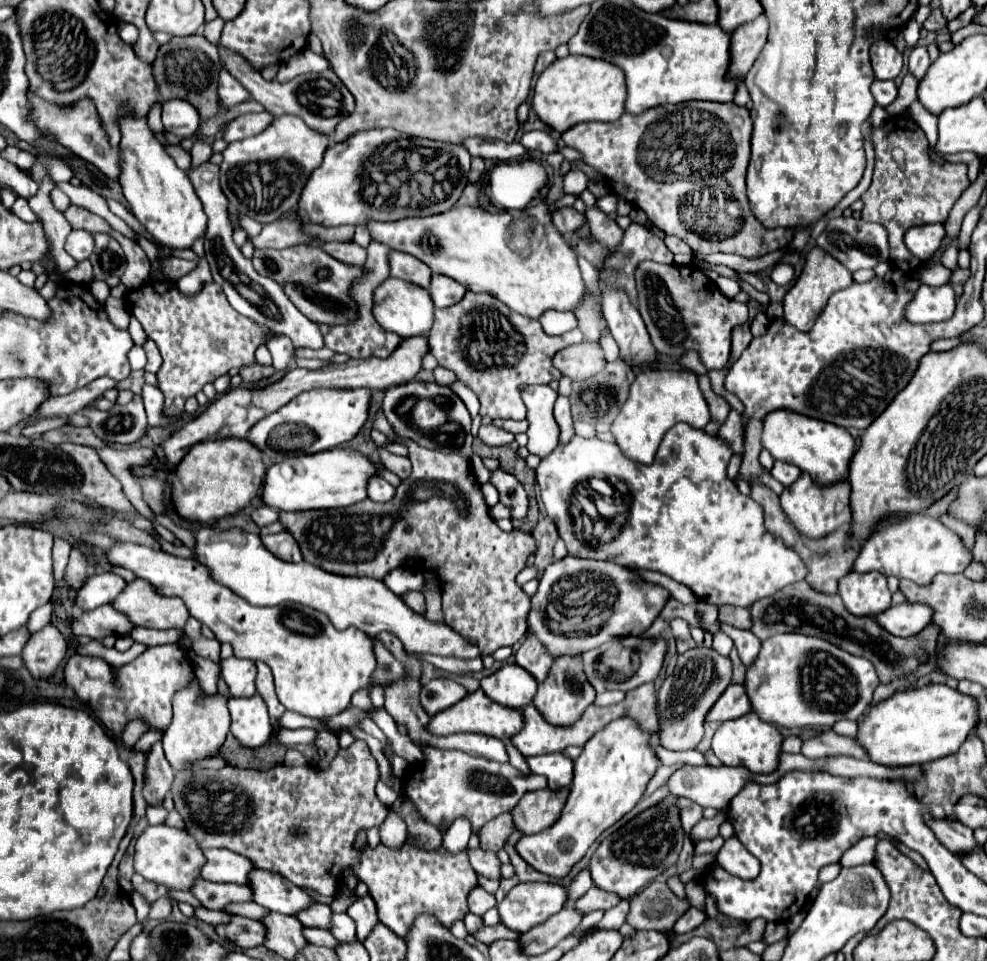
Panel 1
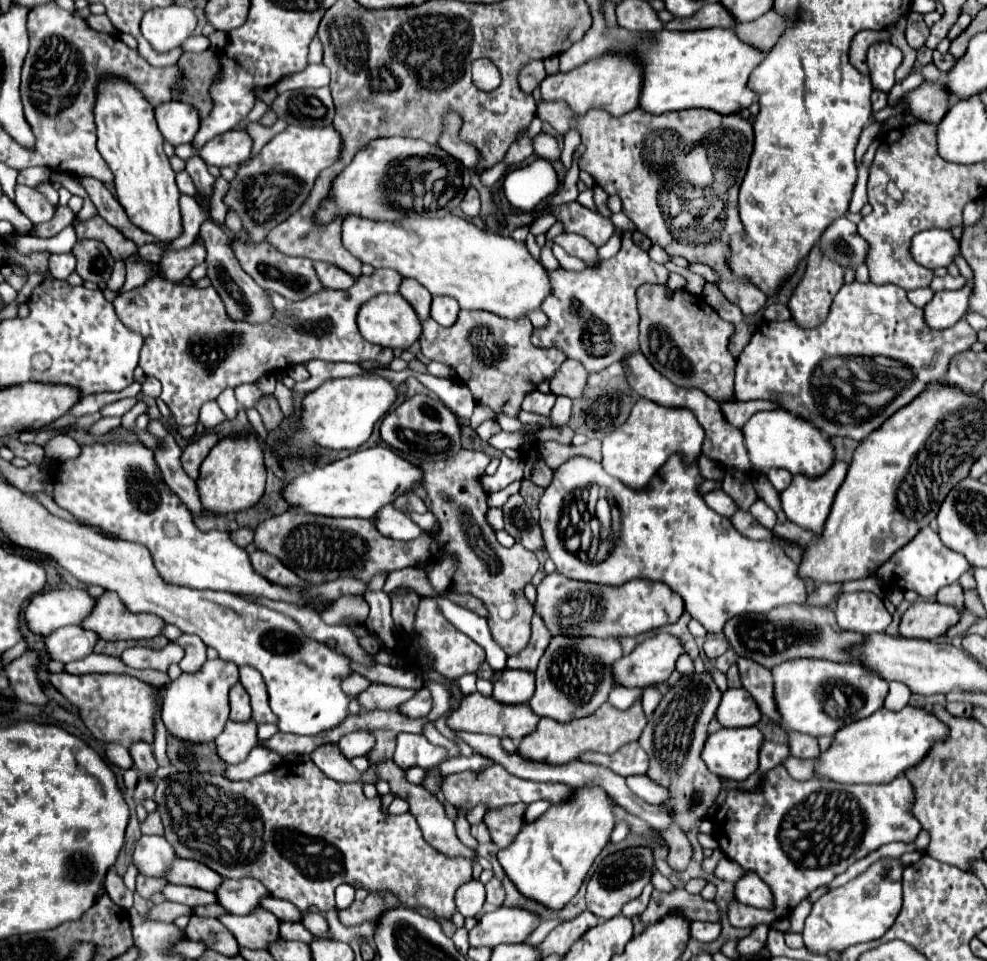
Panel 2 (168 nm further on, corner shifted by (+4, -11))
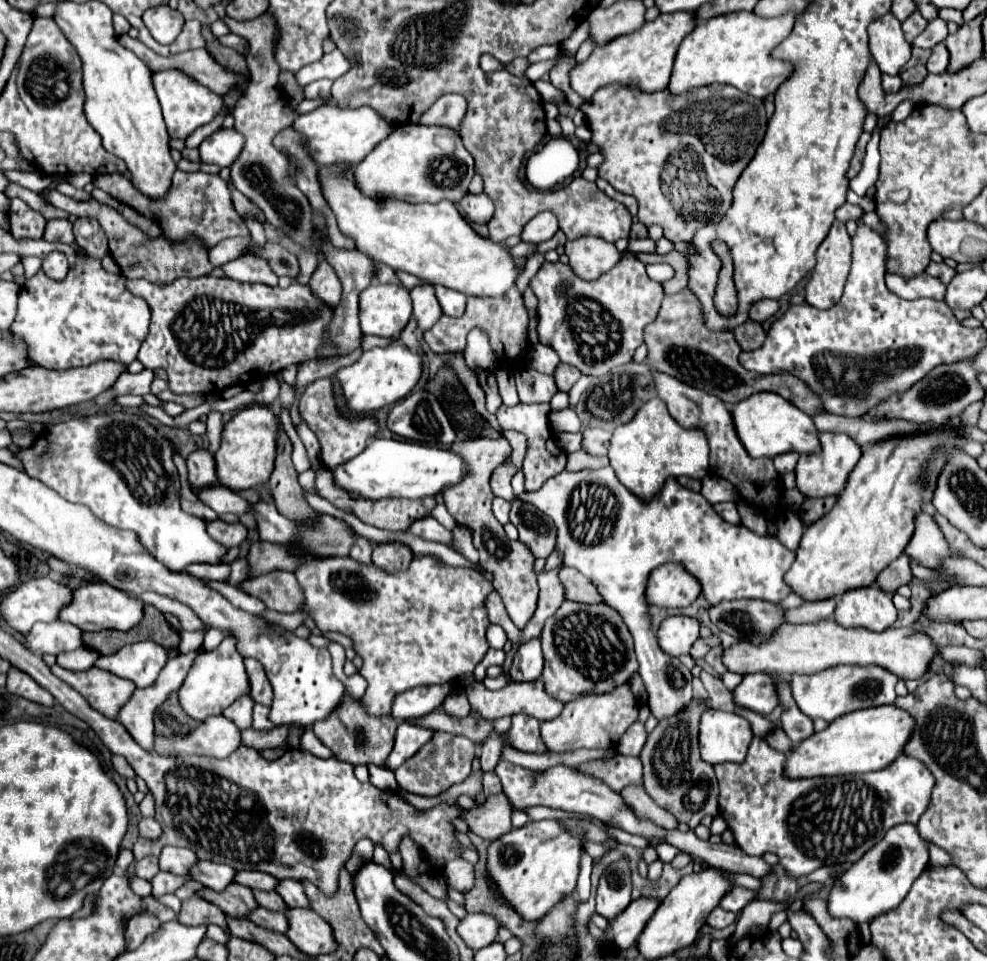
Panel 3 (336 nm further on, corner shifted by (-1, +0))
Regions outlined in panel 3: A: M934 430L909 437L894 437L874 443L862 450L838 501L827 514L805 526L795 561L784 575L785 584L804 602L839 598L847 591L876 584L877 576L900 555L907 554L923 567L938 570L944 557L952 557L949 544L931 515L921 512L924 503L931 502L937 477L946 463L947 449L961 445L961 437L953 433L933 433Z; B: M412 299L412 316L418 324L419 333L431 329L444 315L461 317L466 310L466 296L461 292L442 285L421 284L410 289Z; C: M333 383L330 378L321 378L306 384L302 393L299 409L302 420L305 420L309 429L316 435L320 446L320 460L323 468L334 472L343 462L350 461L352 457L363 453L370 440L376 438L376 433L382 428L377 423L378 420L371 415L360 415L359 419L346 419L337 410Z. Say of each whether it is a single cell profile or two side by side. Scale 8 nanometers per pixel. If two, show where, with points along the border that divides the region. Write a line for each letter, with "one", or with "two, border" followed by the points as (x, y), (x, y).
A: two, border (920, 512), (915, 516), (915, 527), (904, 548), (904, 553)
B: two, border (433, 285), (434, 295), (438, 300), (440, 309), (444, 313)
C: one

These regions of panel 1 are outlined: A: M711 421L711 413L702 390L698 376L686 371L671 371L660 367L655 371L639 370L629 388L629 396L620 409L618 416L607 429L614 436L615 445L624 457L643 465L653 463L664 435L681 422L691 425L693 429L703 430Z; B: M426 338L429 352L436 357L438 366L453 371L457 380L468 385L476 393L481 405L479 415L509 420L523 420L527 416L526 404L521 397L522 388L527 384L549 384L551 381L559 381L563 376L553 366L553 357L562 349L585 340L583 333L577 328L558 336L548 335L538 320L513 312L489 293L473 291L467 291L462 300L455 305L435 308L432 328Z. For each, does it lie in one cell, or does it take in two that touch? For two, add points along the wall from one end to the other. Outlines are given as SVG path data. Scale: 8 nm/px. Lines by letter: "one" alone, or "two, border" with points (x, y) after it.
A: one
B: one

